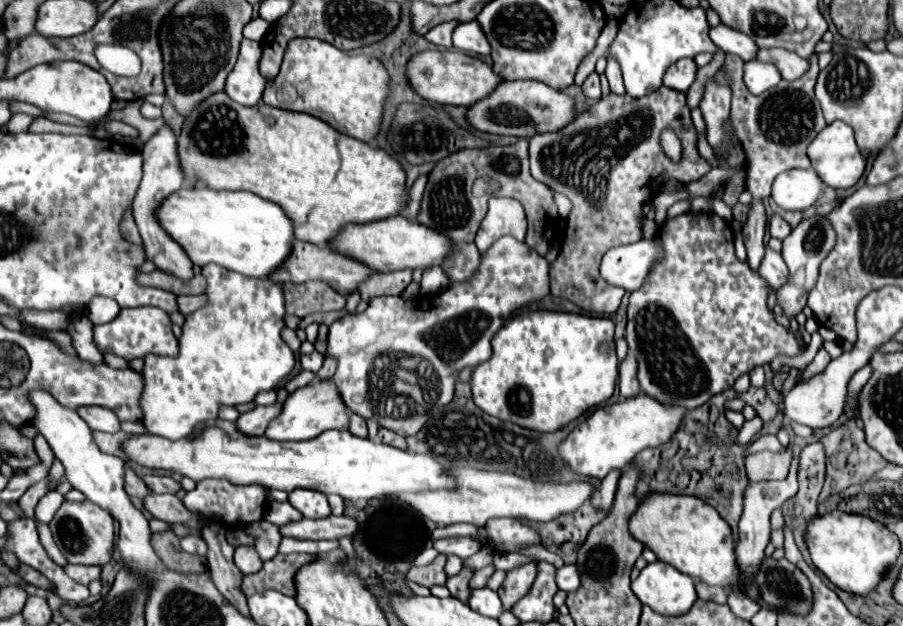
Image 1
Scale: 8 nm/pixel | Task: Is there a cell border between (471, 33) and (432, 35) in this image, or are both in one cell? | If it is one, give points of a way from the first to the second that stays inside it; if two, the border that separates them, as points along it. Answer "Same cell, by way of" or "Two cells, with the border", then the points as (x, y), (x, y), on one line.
Two cells, with the border (454, 49), (452, 37), (454, 29), (457, 27), (458, 23)

